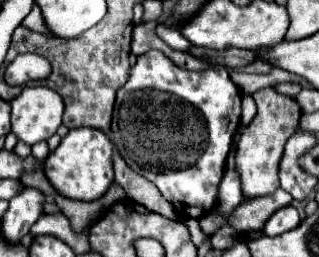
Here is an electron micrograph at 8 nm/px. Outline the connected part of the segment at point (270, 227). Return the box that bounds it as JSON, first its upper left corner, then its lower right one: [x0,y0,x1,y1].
[263,206,301,236]

